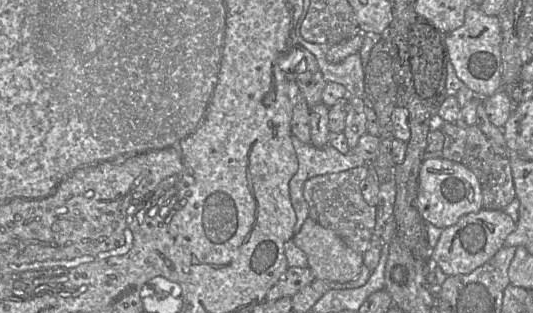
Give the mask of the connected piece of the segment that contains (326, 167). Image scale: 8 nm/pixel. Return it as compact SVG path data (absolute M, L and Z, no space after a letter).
M294 135L292 144L298 159L298 170L289 182L289 194L296 214L294 234L297 234L309 217L308 204L303 194L305 182L318 175L339 173L367 163L352 152L342 154L330 145L317 148L311 143L303 143Z

